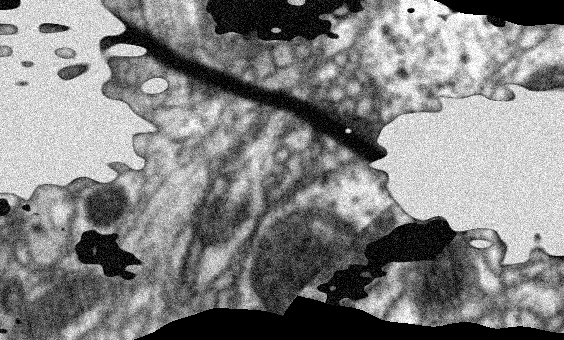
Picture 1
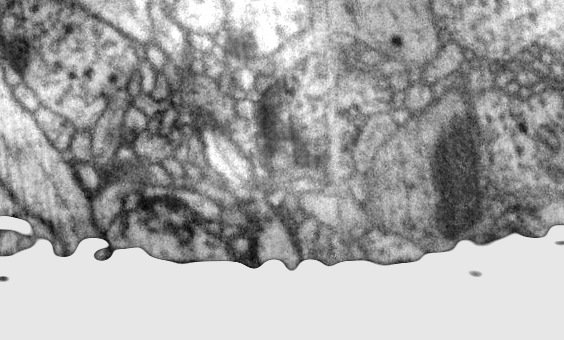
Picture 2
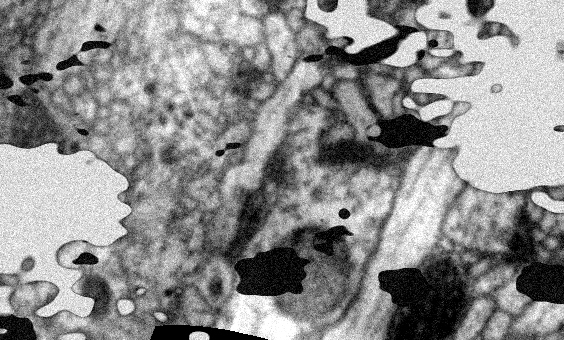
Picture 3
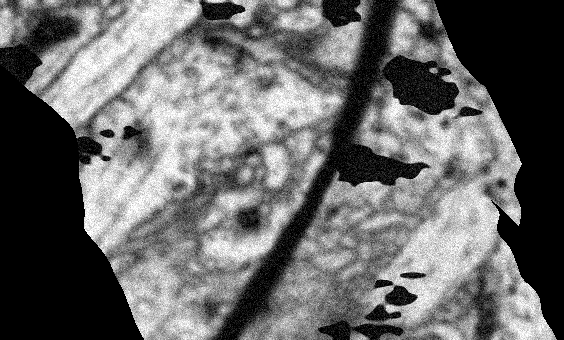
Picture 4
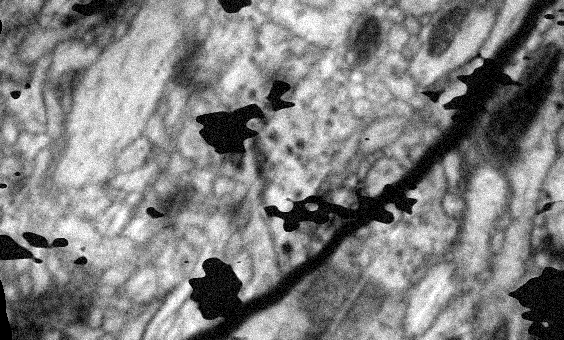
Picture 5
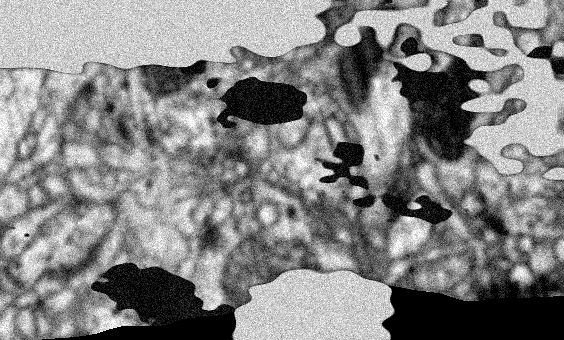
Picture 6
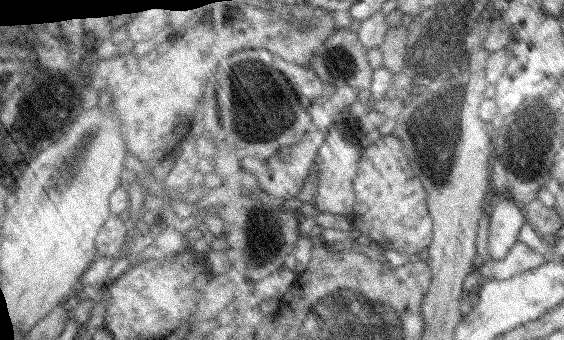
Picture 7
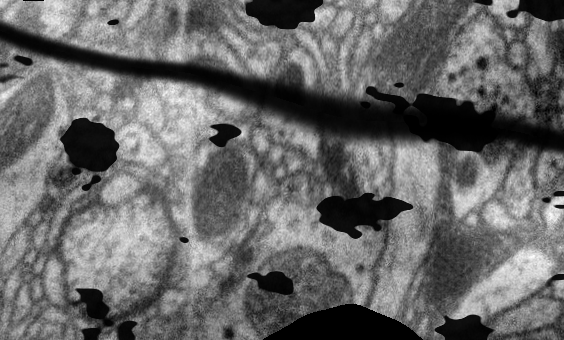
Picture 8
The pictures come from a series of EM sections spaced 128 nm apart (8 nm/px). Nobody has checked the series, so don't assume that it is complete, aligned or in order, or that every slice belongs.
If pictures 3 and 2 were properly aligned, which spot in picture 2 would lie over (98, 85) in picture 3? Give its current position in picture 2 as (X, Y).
(392, 93)

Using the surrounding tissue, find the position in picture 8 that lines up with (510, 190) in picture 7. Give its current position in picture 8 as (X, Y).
(463, 189)

